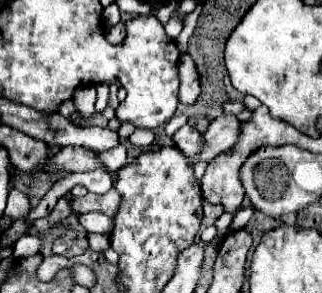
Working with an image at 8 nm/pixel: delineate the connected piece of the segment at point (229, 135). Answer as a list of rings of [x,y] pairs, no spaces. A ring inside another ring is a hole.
[[[218,116],[214,122],[210,122],[208,130],[202,134],[202,148],[200,154],[190,156],[188,164],[194,166],[196,162],[212,162],[220,152],[234,146],[238,140],[238,128],[240,122],[236,116]]]

